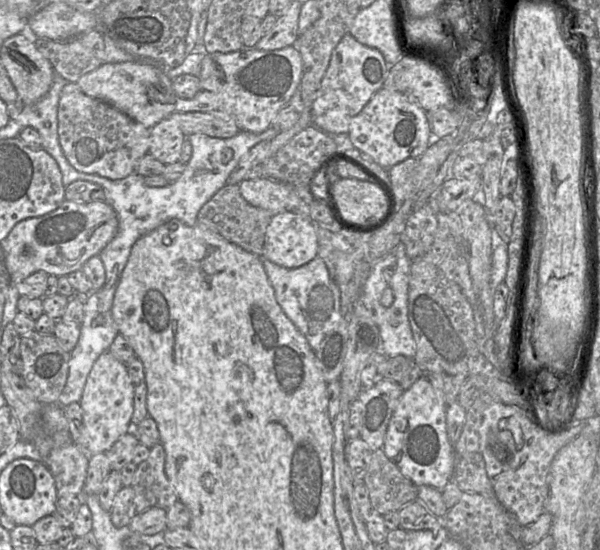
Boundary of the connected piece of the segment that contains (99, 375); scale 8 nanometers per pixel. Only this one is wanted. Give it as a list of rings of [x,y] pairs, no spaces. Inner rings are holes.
[[[109,351],[95,361],[79,401],[82,409],[82,432],[79,447],[88,455],[107,452],[125,433],[132,431],[131,418],[134,405],[135,386],[125,365]]]

